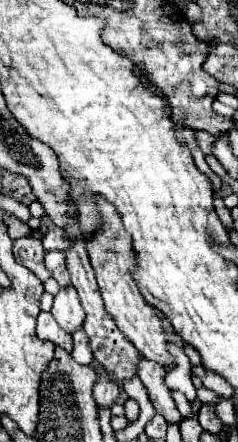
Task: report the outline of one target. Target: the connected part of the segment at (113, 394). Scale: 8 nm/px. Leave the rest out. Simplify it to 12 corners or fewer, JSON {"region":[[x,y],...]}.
{"region":[[100,369],[94,387],[96,403],[112,407],[120,387]]}

